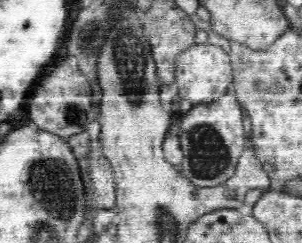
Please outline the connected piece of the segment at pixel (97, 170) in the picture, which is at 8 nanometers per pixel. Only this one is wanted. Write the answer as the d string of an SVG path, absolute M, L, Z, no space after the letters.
M99 140L91 141L89 167L94 192L92 201L98 208L115 210L116 179Z

